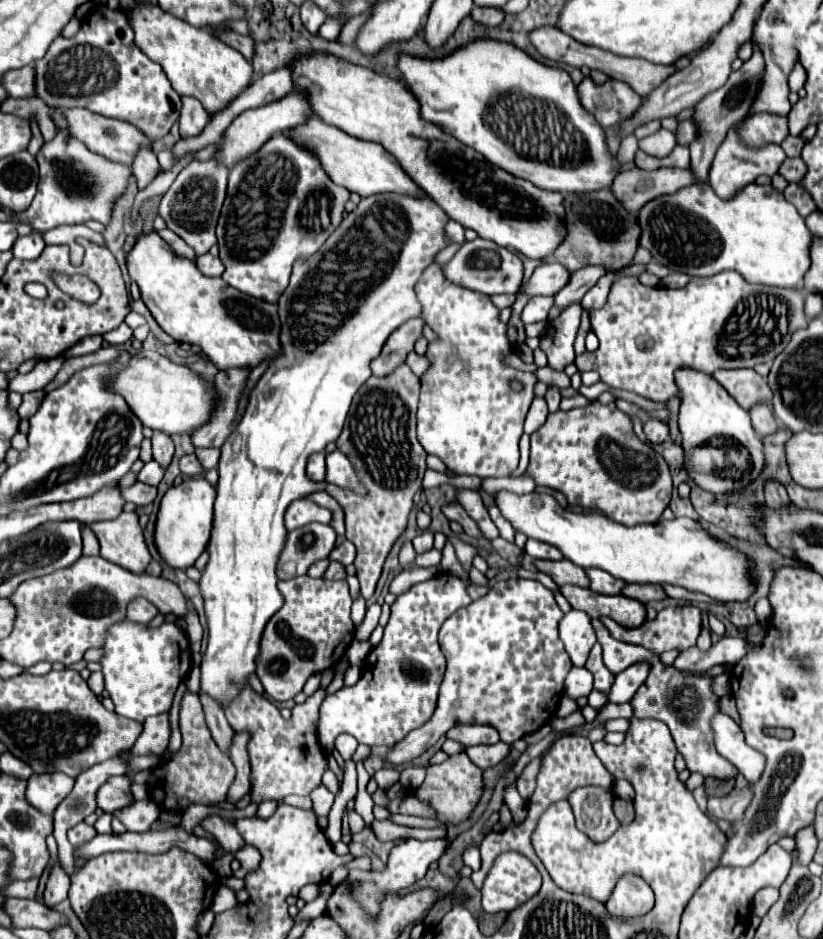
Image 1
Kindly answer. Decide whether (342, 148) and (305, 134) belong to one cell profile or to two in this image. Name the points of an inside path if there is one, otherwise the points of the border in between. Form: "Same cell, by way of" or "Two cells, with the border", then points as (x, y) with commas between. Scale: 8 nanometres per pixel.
Same cell, by way of (328, 134)

